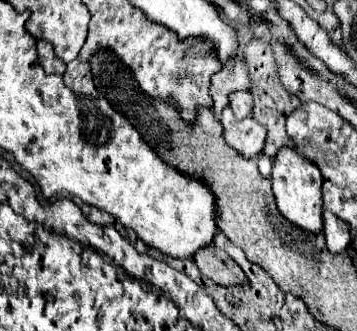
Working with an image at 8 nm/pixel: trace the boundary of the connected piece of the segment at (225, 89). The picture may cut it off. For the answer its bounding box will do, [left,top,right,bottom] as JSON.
[209,52,249,116]

